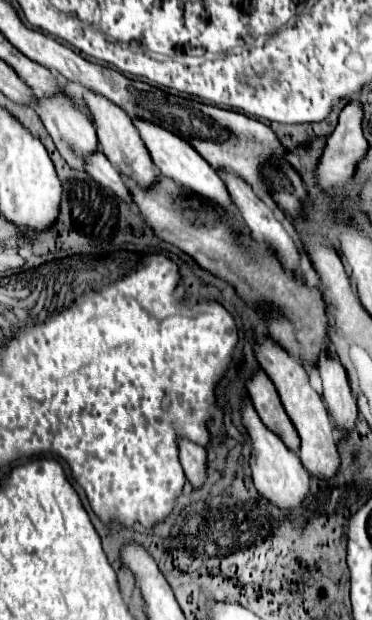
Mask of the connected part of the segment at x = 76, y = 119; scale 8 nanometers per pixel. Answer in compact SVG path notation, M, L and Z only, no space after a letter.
M34 91L34 95L36 95L36 111L38 111L44 127L52 135L58 151L64 155L64 159L68 161L70 167L76 167L76 169L84 171L84 159L82 159L82 155L90 155L92 151L96 151L96 143L98 143L96 129L92 125L92 121L88 121L86 113L80 111L80 107L76 107L72 103L72 99L68 95L64 95L62 91L54 93L50 97L42 95L40 91Z

